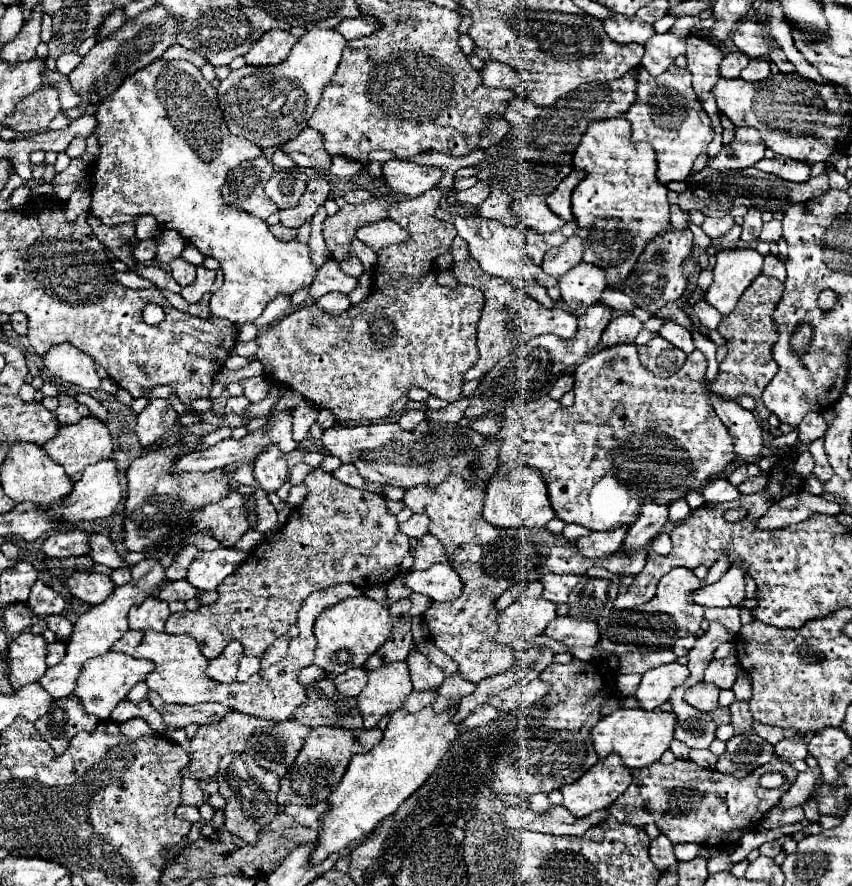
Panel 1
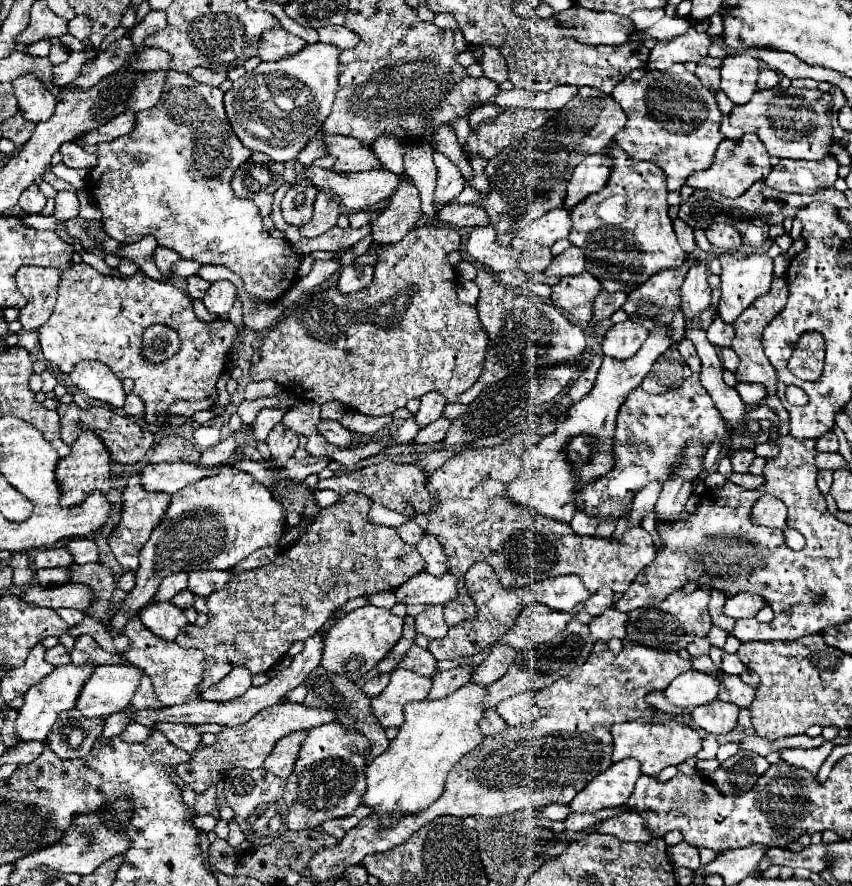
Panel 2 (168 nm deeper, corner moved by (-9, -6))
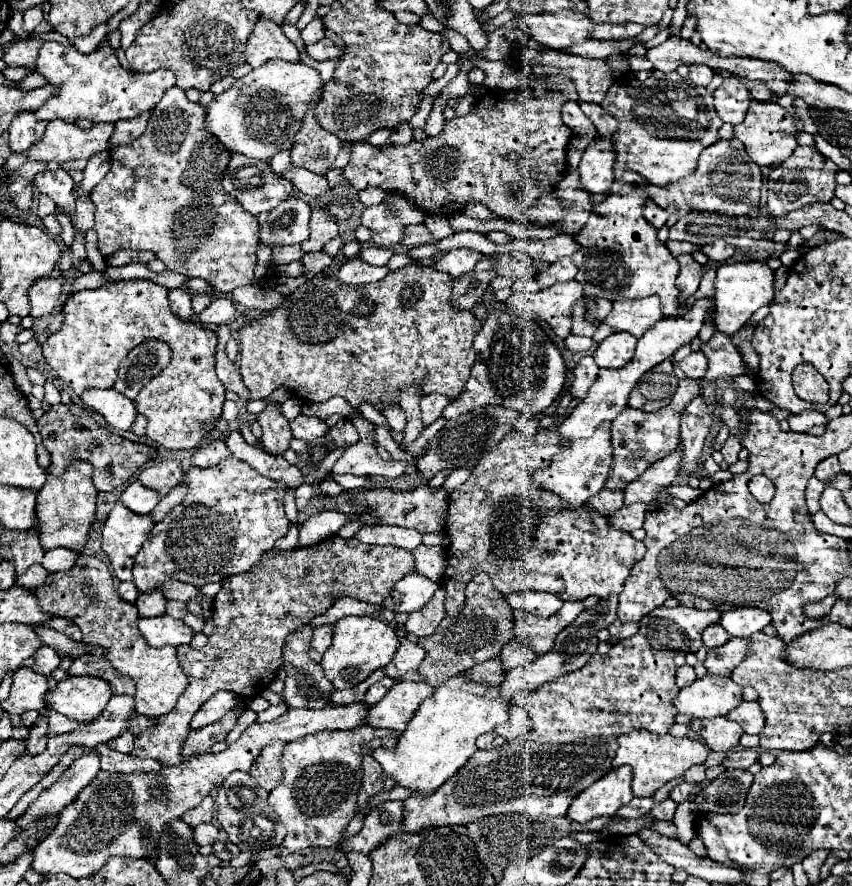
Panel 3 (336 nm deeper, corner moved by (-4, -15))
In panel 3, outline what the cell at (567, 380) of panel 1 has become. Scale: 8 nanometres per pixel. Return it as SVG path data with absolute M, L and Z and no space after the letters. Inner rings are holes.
M583 356L583 358L575 364L575 368L573 368L573 380L571 380L569 392L571 392L575 398L583 400L583 398L587 396L589 388L595 384L597 374L599 374L599 368L597 368L593 356Z

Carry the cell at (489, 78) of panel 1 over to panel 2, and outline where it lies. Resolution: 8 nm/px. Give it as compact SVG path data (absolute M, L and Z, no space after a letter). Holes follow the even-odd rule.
M482 47L482 49L484 49L484 57L480 63L482 63L484 77L494 83L504 83L508 79L506 61L502 59L502 55L498 51L494 51L494 47Z

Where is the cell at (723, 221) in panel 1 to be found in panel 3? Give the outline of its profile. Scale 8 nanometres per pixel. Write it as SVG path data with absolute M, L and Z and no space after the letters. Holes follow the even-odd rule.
M718 239L713 244L707 244L707 246L701 246L701 252L709 258L709 260L717 260L717 262L725 262L729 260L735 253L733 245L725 242L723 239Z

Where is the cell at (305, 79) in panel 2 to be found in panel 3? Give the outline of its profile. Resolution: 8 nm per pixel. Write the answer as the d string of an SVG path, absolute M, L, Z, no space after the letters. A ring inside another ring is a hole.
M269 60L233 82L229 90L215 96L207 106L205 130L211 132L229 152L257 160L271 160L279 150L289 150L301 116L311 110L311 98L321 88L319 72L303 62Z

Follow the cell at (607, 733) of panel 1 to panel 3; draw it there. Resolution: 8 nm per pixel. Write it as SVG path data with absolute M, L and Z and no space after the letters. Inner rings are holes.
M631 732L619 738L619 750L613 760L613 766L629 764L633 768L633 794L635 796L653 796L661 786L679 778L693 764L703 764L709 754L709 748L693 738L673 738L671 734L659 736L653 732Z

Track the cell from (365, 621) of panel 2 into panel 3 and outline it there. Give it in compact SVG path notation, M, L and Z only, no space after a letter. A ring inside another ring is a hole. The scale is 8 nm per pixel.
M347 616L341 618L335 624L335 634L333 634L333 644L331 648L323 654L321 658L321 668L325 672L325 678L333 684L333 688L353 688L359 682L363 682L371 672L385 668L393 654L399 648L399 638L395 630L385 624L379 618L369 618L369 616Z

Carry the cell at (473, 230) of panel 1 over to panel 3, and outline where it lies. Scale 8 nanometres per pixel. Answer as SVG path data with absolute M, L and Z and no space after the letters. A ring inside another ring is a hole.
M457 248L457 250L451 250L451 252L443 254L435 262L435 268L451 274L453 278L457 278L457 276L463 276L463 274L471 272L473 266L481 260L481 256L483 256L481 252L473 252L473 250L467 250L467 248Z

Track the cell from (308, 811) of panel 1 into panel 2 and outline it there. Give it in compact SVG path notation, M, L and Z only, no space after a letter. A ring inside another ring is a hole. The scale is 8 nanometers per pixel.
M358 807L352 815L344 815L344 817L338 817L338 819L330 819L326 823L322 823L318 829L328 833L328 835L334 835L336 839L342 839L342 835L350 829L350 827L356 827L364 817L368 817L370 811L366 811L366 807Z

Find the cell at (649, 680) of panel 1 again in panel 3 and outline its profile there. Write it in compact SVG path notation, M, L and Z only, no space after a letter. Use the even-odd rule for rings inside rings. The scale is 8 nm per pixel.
M709 676L695 680L691 686L679 690L675 708L679 714L691 714L695 718L727 716L743 702L743 690L729 678Z

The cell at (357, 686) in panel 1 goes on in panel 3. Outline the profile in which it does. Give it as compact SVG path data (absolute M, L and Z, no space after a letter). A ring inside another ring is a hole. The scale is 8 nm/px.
M383 676L379 682L375 682L369 690L367 690L367 696L365 696L365 702L369 704L369 706L373 706L373 704L377 704L387 692L389 692L389 688L395 684L395 680L393 678L389 678L389 676Z

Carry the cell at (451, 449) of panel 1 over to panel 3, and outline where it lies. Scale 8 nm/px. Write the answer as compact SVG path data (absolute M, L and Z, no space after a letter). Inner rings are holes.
M303 414L289 420L289 428L293 438L301 438L301 440L315 440L317 436L325 436L327 432L327 424L323 420L303 416Z

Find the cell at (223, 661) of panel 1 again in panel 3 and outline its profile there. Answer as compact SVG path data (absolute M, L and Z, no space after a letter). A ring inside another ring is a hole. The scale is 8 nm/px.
M217 692L209 702L205 702L199 712L193 716L191 720L191 730L199 730L203 726L209 726L213 722L217 722L225 712L229 712L229 708L233 708L233 704L237 704L239 698L233 696L231 692Z

